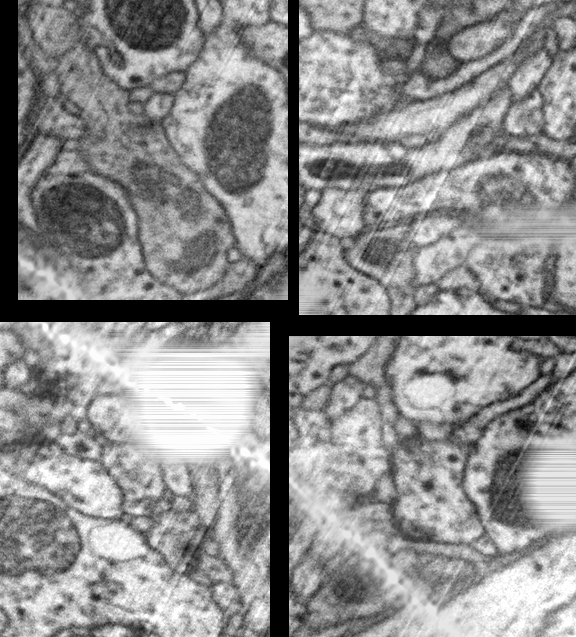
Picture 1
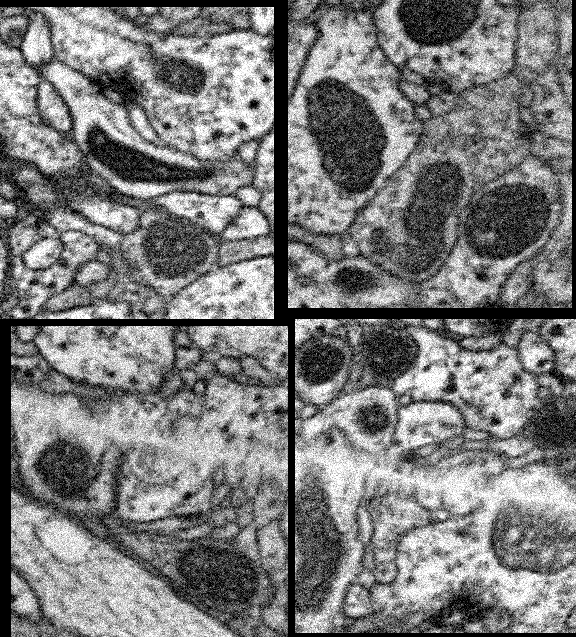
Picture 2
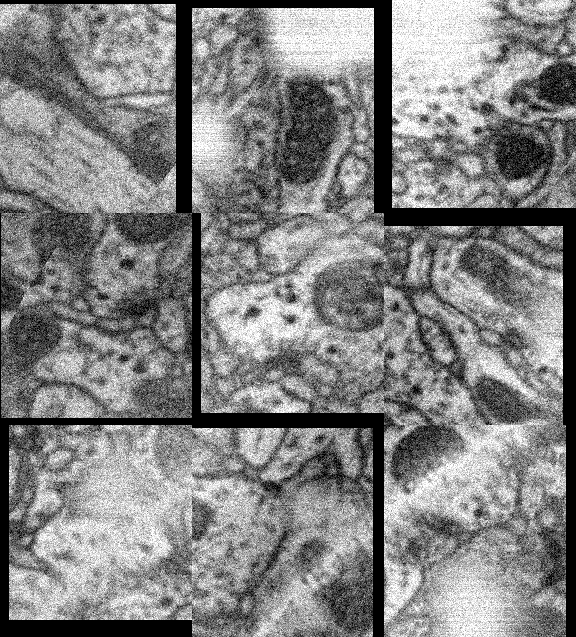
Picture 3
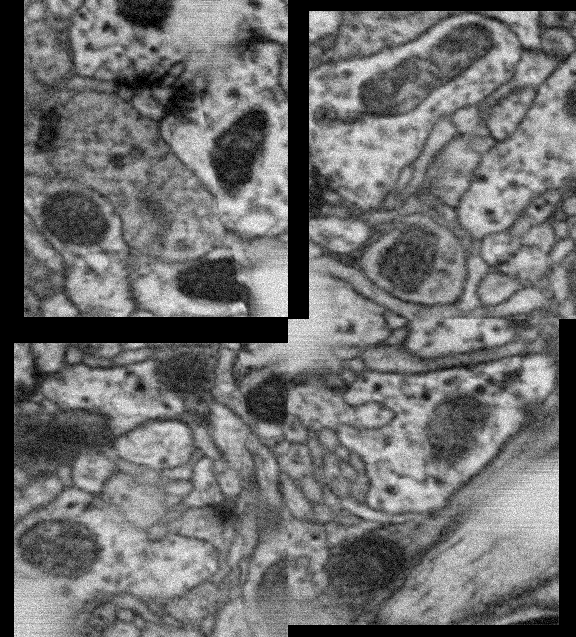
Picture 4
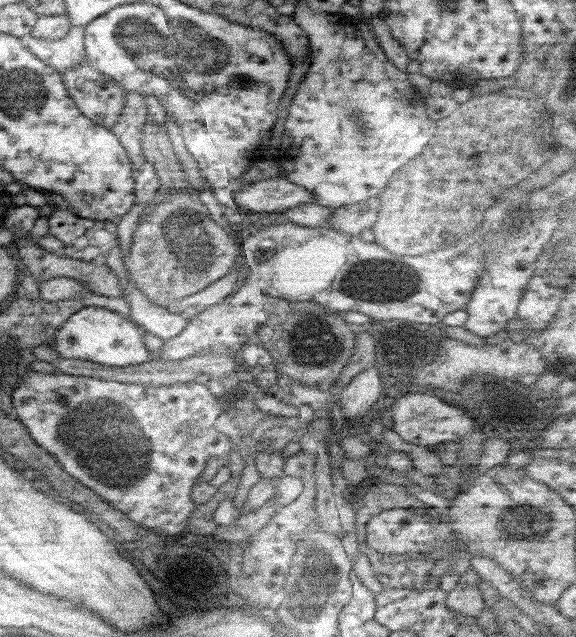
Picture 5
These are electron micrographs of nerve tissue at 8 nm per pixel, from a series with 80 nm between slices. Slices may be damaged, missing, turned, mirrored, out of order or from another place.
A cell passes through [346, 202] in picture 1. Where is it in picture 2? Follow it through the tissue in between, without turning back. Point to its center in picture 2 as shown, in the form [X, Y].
[251, 223]

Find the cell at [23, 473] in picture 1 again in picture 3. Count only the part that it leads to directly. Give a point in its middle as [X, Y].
[280, 248]

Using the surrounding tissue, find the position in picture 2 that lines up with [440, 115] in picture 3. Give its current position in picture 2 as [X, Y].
[243, 331]

